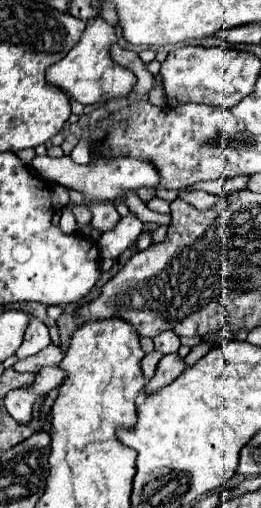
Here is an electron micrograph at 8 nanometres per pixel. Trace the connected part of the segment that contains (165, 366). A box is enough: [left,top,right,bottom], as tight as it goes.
[146,355,186,393]

